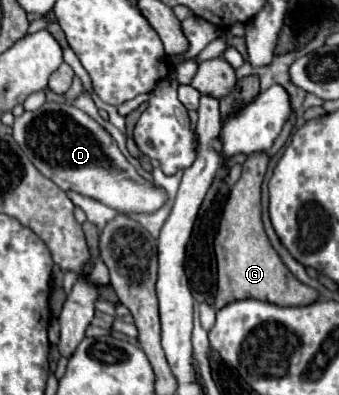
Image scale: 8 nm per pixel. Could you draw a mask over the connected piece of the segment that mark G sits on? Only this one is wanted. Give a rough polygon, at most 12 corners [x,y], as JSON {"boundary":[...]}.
{"boundary":[[268,153],[248,155],[220,219],[214,309],[308,305],[260,217]]}

